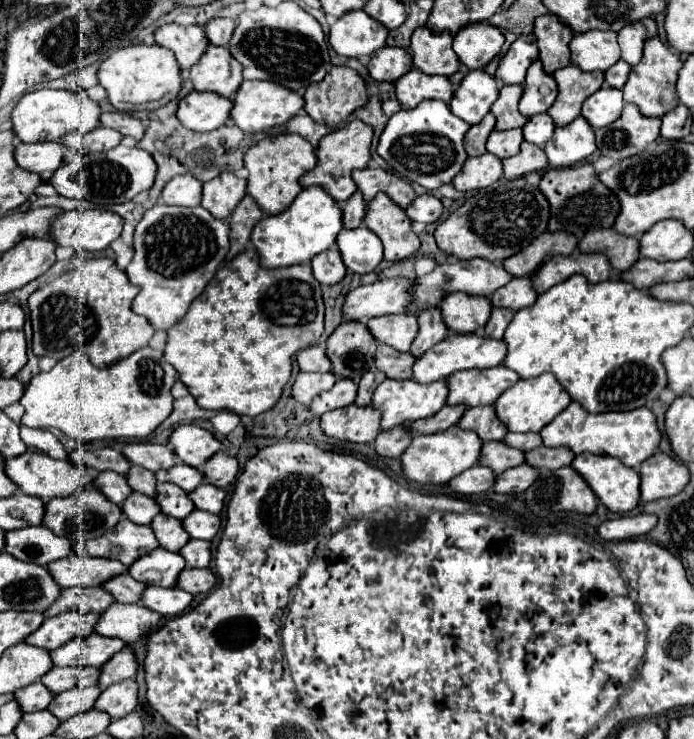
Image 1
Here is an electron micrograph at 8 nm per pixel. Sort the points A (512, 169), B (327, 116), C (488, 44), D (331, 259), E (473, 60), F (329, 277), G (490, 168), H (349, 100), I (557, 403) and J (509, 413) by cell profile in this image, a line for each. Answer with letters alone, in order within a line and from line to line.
A
B H
C E
D F
G
I J

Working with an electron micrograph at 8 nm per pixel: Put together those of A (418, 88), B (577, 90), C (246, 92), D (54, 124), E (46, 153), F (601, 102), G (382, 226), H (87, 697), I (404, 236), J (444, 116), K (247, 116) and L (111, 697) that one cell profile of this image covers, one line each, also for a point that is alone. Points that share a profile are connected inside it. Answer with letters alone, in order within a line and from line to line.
A
B
C K
D
E
F
G I
H
J
L

